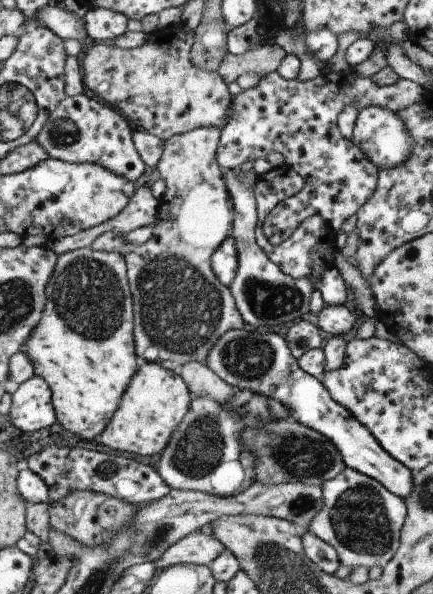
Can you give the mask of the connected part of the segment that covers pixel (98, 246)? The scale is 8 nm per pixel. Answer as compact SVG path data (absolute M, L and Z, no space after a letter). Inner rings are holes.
M201 127L185 134L175 135L164 141L164 153L158 172L167 183L161 200L161 214L154 224L154 235L143 244L128 241L123 233L103 232L91 244L95 251L105 251L125 256L127 278L134 296L135 336L139 359L156 362L178 372L187 363L205 363L218 340L226 332L248 328L238 310L238 303L230 287L215 274L213 258L218 248L234 231L234 200L227 188L225 172L218 161L218 146L222 138L221 127Z

